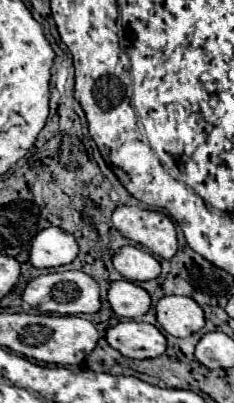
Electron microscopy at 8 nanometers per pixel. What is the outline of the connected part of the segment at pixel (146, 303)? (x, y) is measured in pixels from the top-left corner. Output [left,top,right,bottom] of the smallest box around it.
[109,281,151,319]

